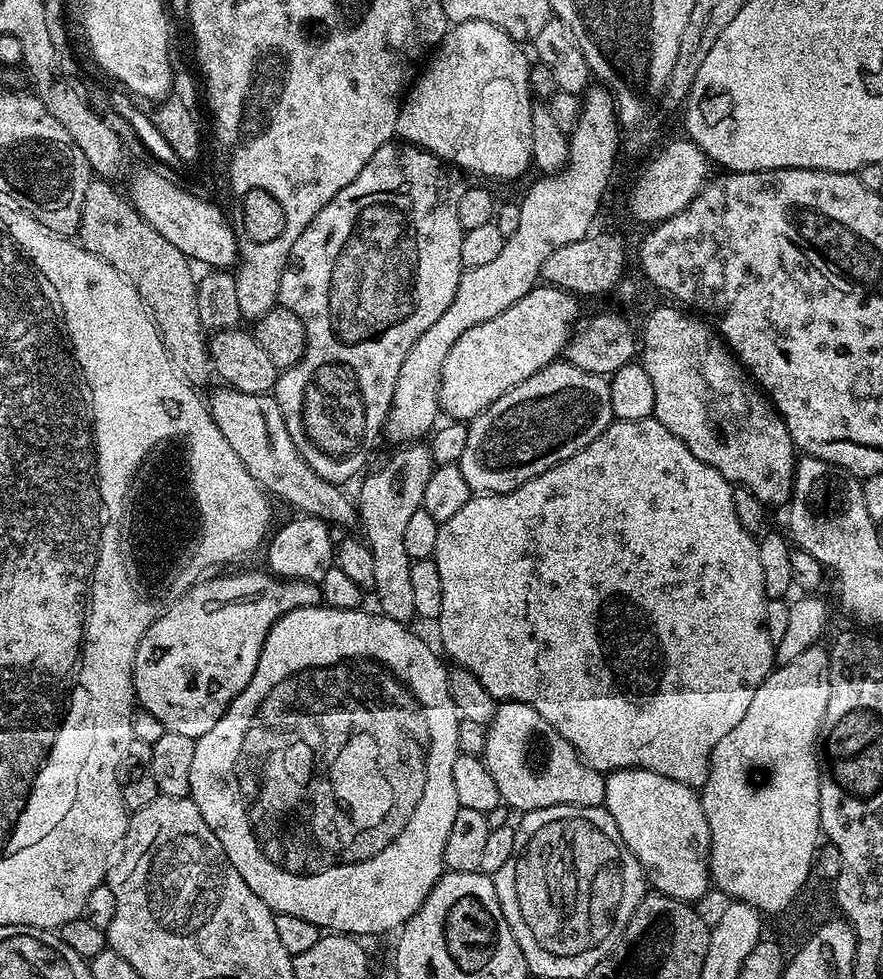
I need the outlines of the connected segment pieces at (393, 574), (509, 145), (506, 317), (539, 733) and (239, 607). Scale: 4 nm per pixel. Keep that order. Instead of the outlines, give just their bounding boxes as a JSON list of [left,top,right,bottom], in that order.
[[358,443,434,624],[396,20,534,180],[439,286,581,422],[483,702,606,813],[132,570,321,741]]

